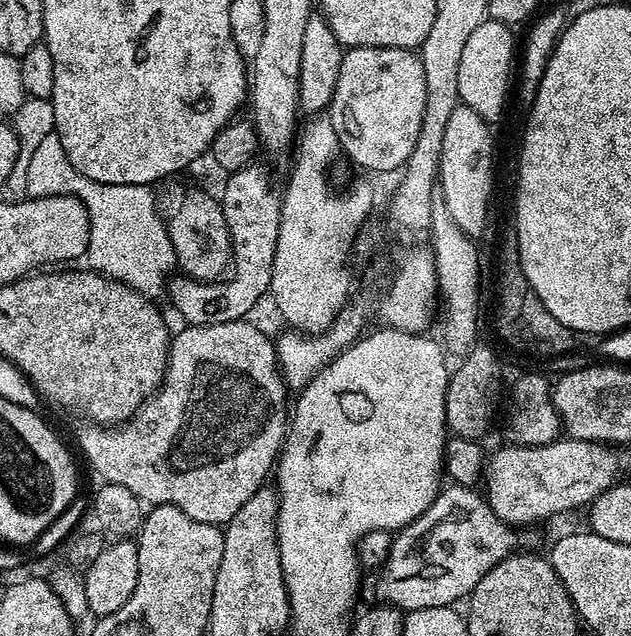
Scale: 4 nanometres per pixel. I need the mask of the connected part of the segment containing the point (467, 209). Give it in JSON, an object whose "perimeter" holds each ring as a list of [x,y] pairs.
{"perimeter":[[[462,105],[453,109],[452,115],[449,117],[449,122],[445,125],[445,138],[441,141],[441,159],[439,161],[439,178],[437,184],[443,189],[445,203],[449,209],[450,216],[453,217],[454,224],[461,229],[462,233],[465,233],[470,237],[479,237],[482,233],[482,229],[485,227],[486,215],[493,207],[493,201],[491,201],[491,190],[495,187],[495,139],[491,136],[492,128],[481,118],[477,113],[473,113],[473,109],[464,107]]]}

